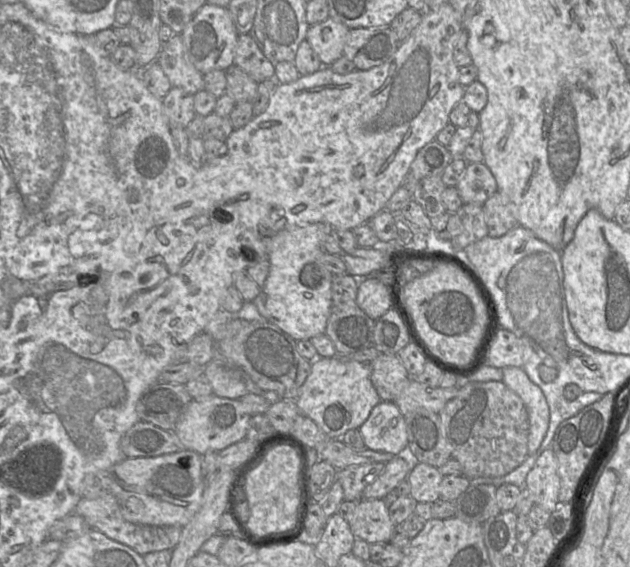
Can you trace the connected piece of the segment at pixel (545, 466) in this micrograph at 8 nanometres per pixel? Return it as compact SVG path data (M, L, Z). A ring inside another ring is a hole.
M547 448L528 472L525 486L536 505L548 513L555 510L560 490L557 458L551 448Z

